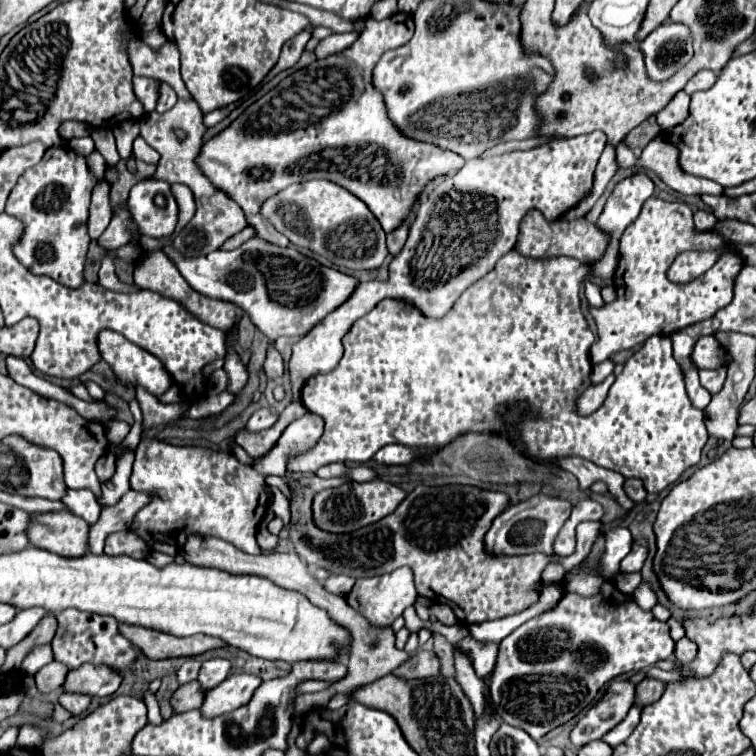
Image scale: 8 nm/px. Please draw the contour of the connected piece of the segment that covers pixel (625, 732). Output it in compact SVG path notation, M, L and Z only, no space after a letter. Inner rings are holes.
M632 706L630 712L628 712L628 716L618 726L614 726L602 740L608 742L612 748L616 748L618 744L622 744L632 734L632 730L636 728L636 724L640 720L640 710L642 710L640 706Z

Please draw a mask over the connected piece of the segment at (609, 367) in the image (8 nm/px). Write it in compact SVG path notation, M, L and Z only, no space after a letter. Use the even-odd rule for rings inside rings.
M610 358L600 362L600 364L596 364L594 370L592 370L592 384L598 384L600 380L604 380L604 376L612 374L612 370L614 370L614 362Z

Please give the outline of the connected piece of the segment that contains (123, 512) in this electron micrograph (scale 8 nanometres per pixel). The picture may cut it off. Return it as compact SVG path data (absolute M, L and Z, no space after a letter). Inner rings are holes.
M126 492L118 504L108 506L102 510L100 518L96 524L90 526L90 536L88 536L88 554L102 554L104 552L104 540L108 534L126 530L136 514L138 508L148 504L148 496L142 492Z

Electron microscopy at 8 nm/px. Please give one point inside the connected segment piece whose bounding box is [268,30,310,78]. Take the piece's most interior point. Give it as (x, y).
(293, 48)

